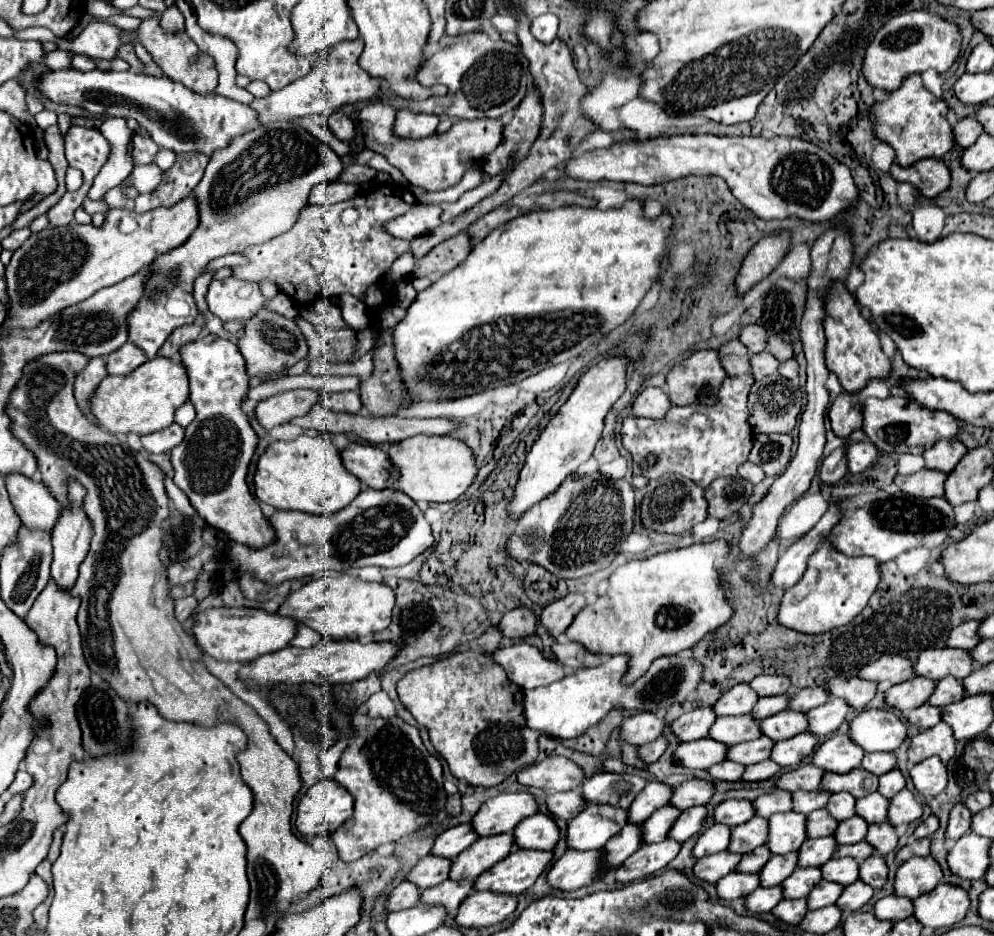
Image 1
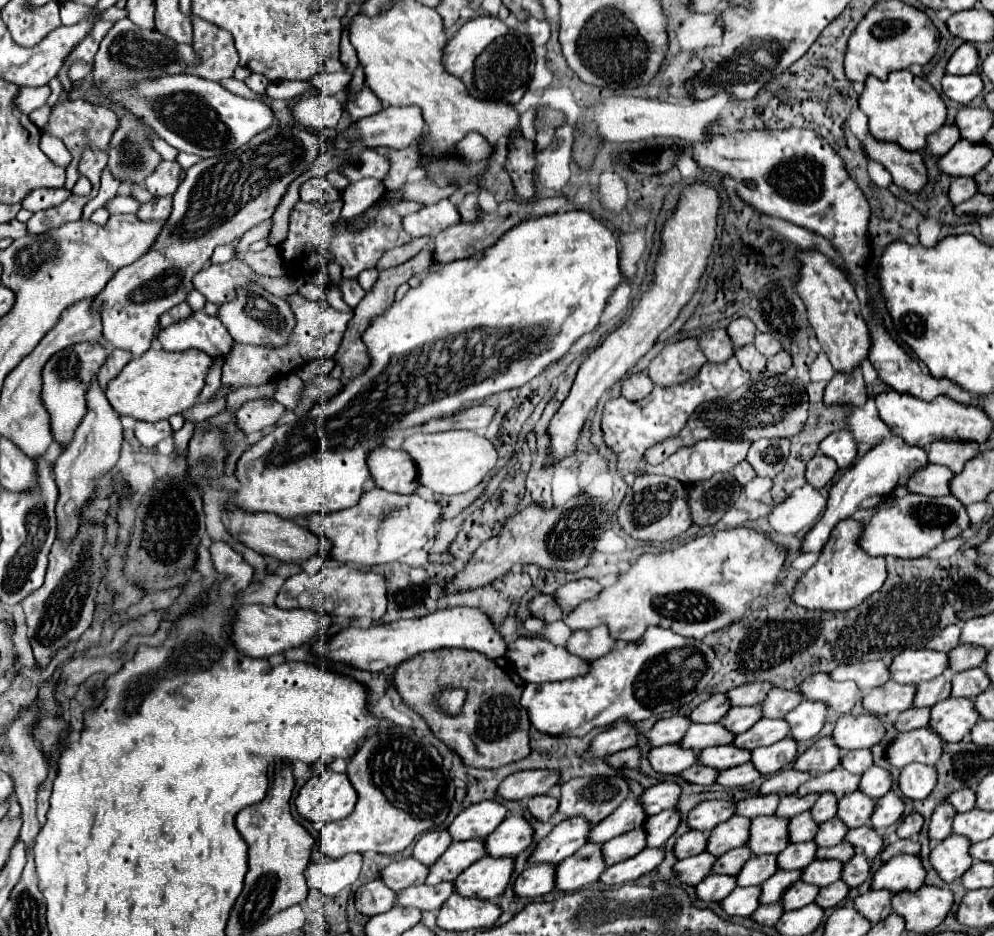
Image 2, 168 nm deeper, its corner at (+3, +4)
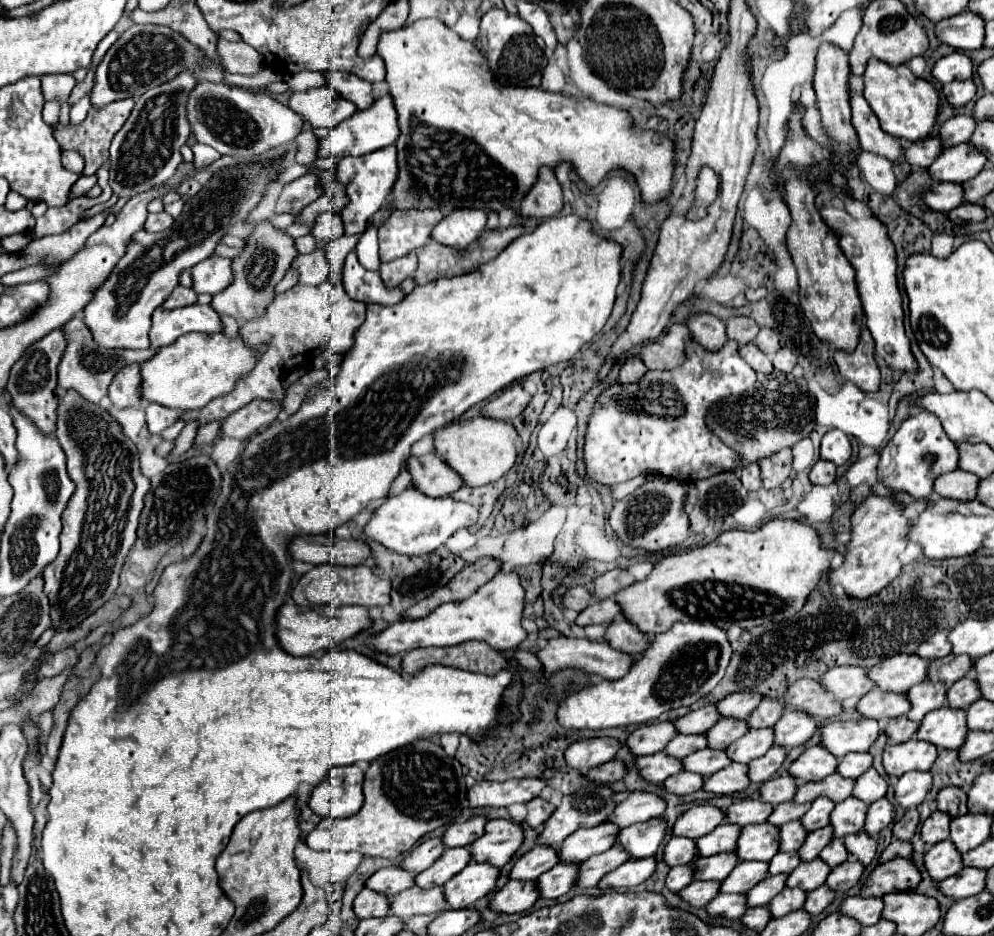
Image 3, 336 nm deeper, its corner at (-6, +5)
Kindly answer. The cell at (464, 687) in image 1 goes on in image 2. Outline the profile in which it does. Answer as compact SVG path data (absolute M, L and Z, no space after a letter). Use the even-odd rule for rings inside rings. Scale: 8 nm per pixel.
M443 648L421 652L401 662L393 676L393 686L403 702L419 712L431 726L433 734L455 750L467 766L499 768L529 756L529 716L519 698L525 682L507 658L491 660L481 652L463 648ZM443 688L465 688L467 700L459 716L443 714L435 700Z

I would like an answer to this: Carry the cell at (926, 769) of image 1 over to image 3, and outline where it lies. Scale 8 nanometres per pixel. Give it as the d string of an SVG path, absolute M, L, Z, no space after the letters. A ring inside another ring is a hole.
M914 771L914 773L906 773L898 779L898 783L894 787L894 795L902 807L916 807L926 799L930 789L932 789L932 773Z

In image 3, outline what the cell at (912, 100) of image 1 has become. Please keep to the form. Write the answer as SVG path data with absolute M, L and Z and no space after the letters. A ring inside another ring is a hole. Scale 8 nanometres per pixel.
M870 59L864 73L864 99L878 117L880 127L898 139L914 143L926 139L934 131L940 109L940 95L930 81L916 77L908 65L890 67L878 59Z

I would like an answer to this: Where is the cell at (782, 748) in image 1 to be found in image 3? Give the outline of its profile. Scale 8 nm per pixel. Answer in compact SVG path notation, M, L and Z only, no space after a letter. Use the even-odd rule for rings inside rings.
M778 745L770 747L766 751L766 755L754 759L748 765L750 767L750 771L748 771L750 781L752 783L764 783L764 781L768 781L782 767L782 763L786 761L786 755L788 755L788 751L784 747L778 747Z

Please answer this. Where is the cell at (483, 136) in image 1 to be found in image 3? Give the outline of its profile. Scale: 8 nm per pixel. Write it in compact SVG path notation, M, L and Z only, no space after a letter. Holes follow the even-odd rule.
M332 71L332 73L328 73L328 81L344 99L350 99L360 111L366 107L372 107L376 101L372 95L372 85L364 79L358 79L352 73Z

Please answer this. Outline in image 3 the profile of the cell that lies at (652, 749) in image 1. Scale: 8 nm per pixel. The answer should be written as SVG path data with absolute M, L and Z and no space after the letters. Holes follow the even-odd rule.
M612 759L604 765L598 765L594 767L590 773L586 773L590 779L598 781L598 783L614 783L614 781L620 781L624 779L624 775L628 773L628 767L624 761L618 761L618 759Z

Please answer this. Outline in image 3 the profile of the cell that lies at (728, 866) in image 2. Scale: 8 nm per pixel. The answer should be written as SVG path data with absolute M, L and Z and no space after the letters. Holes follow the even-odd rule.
M718 853L712 857L698 857L694 861L696 867L696 879L714 879L714 881L724 881L730 871L738 865L738 855L736 853Z

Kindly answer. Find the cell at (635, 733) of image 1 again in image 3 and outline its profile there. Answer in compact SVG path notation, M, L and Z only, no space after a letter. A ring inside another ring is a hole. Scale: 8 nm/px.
M612 737L584 739L584 741L572 743L566 749L564 757L566 757L570 767L588 773L590 769L614 759L616 753L620 751L620 747L622 747L622 743L618 739L612 739Z

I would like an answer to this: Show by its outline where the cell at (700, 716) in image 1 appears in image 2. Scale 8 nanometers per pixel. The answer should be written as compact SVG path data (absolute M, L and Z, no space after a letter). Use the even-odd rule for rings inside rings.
M671 716L671 718L657 720L655 726L645 736L653 748L665 746L665 744L677 744L689 726L691 722L687 716Z

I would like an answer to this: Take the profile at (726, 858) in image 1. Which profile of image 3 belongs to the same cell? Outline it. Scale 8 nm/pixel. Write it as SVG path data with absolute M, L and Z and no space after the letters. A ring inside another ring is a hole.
M678 865L672 867L668 877L666 877L666 887L670 891L682 891L684 887L688 887L694 881L694 867L692 865Z

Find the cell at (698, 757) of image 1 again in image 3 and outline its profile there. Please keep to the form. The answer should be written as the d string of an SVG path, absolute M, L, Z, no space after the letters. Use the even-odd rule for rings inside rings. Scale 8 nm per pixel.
M664 751L654 753L654 755L638 757L636 767L638 767L640 775L646 781L652 781L652 783L662 783L662 781L666 781L666 777L670 777L674 773L680 773L684 769L680 759L674 759L674 757L666 755Z

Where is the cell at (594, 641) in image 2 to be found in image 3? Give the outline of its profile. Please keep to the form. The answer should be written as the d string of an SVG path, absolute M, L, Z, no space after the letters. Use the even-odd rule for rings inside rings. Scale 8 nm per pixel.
M616 619L614 623L608 625L606 633L604 633L604 641L612 647L612 649L618 649L622 653L628 653L628 655L640 655L648 643L650 643L650 637L636 631L632 623L624 621L624 619Z

